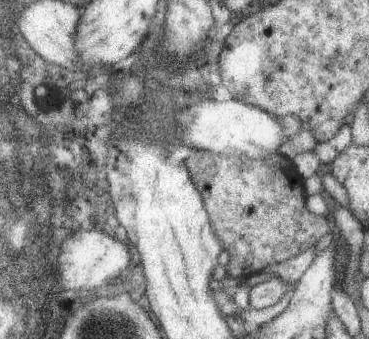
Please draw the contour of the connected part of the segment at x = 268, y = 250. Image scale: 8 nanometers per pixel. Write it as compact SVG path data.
M192 149L191 154L183 161L184 165L188 168L188 171L192 175L192 181L196 183L197 188L204 195L205 208L208 210L209 216L212 221L213 230L216 232L220 241L223 243L224 250L229 254L229 263L225 266L227 269L226 276L232 276L233 278L247 278L250 274L261 272L265 266L271 266L272 264L279 264L279 262L285 262L309 248L313 248L325 234L331 232L331 226L329 226L329 220L325 216L315 215L307 210L307 197L305 188L305 178L302 178L297 173L297 168L293 164L293 160L287 155L283 155L279 152L270 154L266 159L254 159L248 156L239 155L218 155L214 152Z

